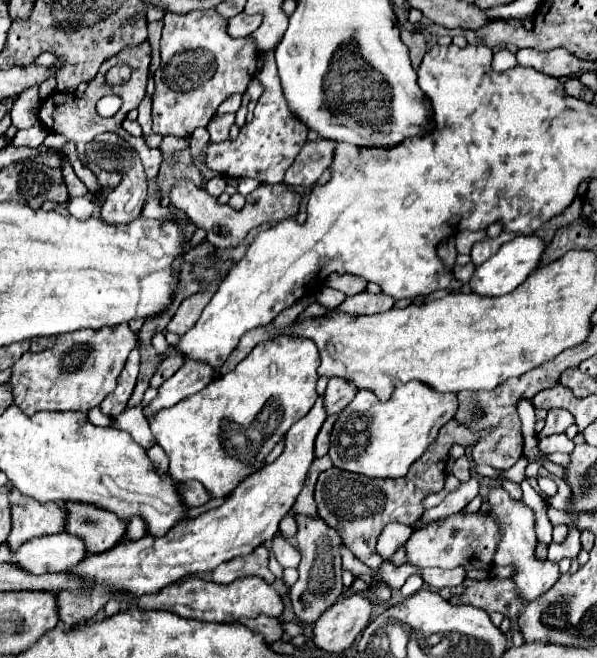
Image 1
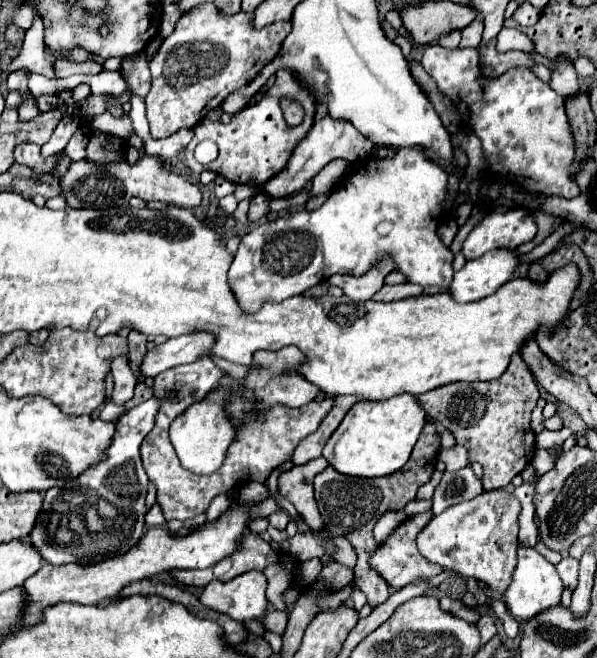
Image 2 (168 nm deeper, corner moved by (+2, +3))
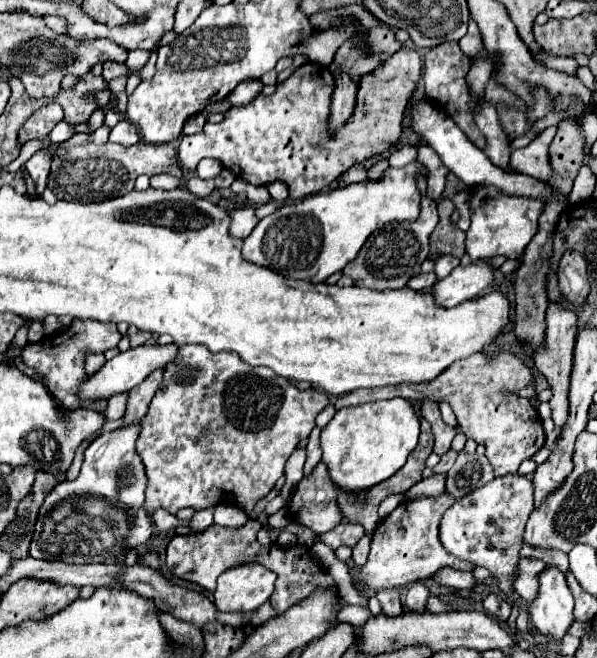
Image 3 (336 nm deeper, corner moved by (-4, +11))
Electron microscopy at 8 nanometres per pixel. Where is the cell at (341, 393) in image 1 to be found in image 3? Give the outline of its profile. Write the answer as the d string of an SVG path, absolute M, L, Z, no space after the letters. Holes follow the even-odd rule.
M186 344L186 346L178 346L178 354L176 358L166 364L164 368L164 380L156 392L156 396L152 398L150 406L148 406L148 414L144 416L142 424L140 424L140 434L138 434L138 440L136 440L136 454L142 458L142 464L144 464L144 470L146 470L146 478L148 478L148 486L146 486L146 500L144 500L144 510L148 514L154 514L158 508L164 508L168 510L170 514L176 514L180 508L194 508L194 510L202 510L202 508L208 508L210 504L216 506L218 502L226 502L226 504L234 504L244 508L246 510L246 516L250 520L258 520L262 522L266 518L266 514L252 514L254 510L254 504L258 500L262 500L276 484L276 480L284 474L284 464L286 460L290 458L290 454L296 450L298 442L304 440L312 428L314 428L314 418L318 416L318 412L324 410L324 406L328 404L328 396L324 392L318 392L318 390L300 390L296 388L292 382L288 382L286 378L280 378L280 376L274 376L274 372L270 372L268 368L252 368L248 366L246 362L238 360L238 354L234 352L210 352L206 346L192 346L192 344Z

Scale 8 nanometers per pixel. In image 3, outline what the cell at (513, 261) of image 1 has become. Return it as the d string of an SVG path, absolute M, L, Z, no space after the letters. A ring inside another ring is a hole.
M472 262L466 268L458 266L454 268L446 278L438 280L432 288L432 298L436 306L452 308L458 306L470 298L476 298L486 286L492 284L492 268L490 264Z

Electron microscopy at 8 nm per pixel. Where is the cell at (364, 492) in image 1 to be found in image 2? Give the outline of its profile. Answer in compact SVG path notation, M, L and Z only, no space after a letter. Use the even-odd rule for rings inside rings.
M428 422L420 440L416 442L414 454L410 456L408 464L400 468L400 472L394 472L392 476L382 476L382 478L358 478L358 476L346 476L336 472L332 466L328 466L324 472L320 472L314 478L314 490L316 490L316 502L324 520L324 528L330 530L334 536L344 536L356 550L358 562L354 568L354 584L368 596L368 602L372 606L382 604L388 594L390 586L388 582L370 568L368 560L376 552L378 544L374 542L372 528L378 522L378 518L390 510L404 510L404 506L414 500L416 490L426 484L436 468L438 460L438 450L440 450L440 432L436 430L434 422Z

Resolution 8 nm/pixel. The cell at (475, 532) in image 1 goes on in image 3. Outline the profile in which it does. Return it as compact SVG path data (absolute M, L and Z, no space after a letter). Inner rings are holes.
M520 474L494 478L486 486L456 500L442 518L440 540L442 546L476 566L484 566L496 574L500 590L512 600L512 572L518 566L518 552L522 546L522 528L534 510L534 484Z

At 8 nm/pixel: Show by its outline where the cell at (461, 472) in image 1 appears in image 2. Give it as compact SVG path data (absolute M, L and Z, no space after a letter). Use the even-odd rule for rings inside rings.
M456 444L454 448L440 448L438 458L442 462L446 462L446 470L450 470L450 472L456 472L468 464L468 452L460 444Z

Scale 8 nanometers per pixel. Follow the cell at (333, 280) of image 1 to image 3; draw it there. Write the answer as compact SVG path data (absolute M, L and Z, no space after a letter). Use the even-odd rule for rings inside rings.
M422 196L420 202L420 216L412 222L388 222L382 228L374 230L358 256L342 270L346 276L354 280L356 286L366 286L372 290L386 290L386 288L404 288L408 280L420 274L422 262L428 258L430 250L430 234L438 224L436 202L428 196Z

